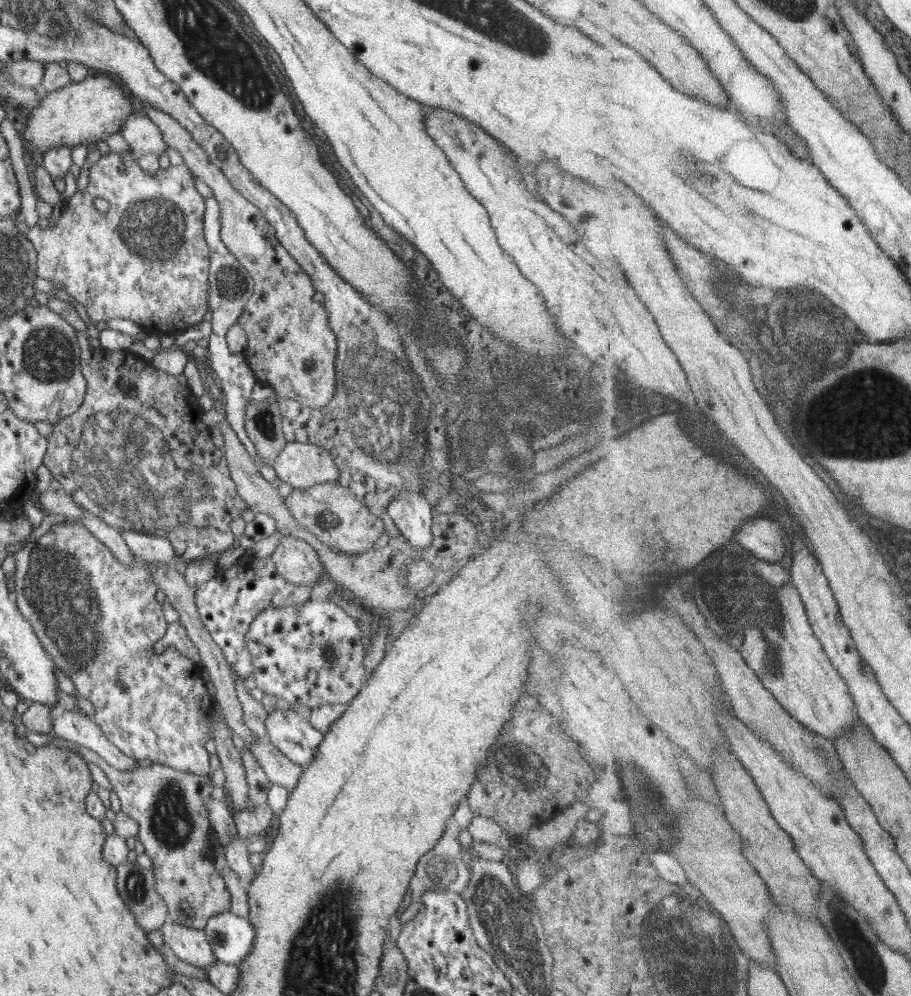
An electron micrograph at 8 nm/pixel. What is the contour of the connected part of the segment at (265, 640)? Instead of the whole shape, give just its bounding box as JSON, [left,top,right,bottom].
[246,584,369,709]

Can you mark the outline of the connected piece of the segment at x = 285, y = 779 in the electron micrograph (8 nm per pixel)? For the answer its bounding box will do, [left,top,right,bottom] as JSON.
[248,741,303,792]

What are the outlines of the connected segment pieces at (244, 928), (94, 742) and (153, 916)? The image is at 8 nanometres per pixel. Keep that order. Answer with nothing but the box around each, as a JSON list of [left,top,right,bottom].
[[204,912,256,966],[52,710,140,772],[117,859,170,933]]

